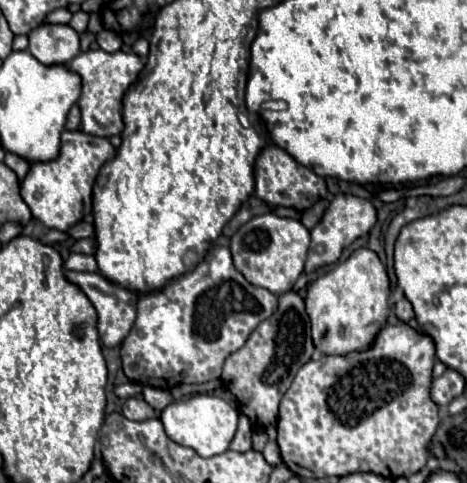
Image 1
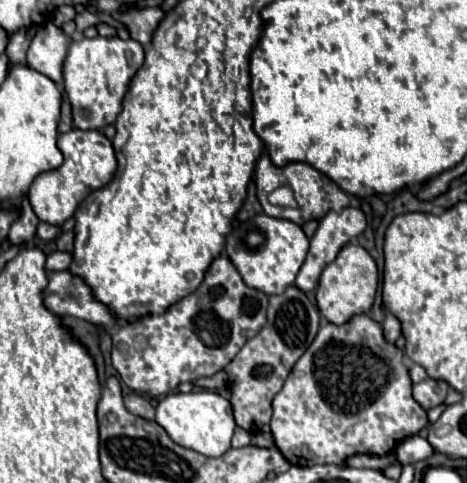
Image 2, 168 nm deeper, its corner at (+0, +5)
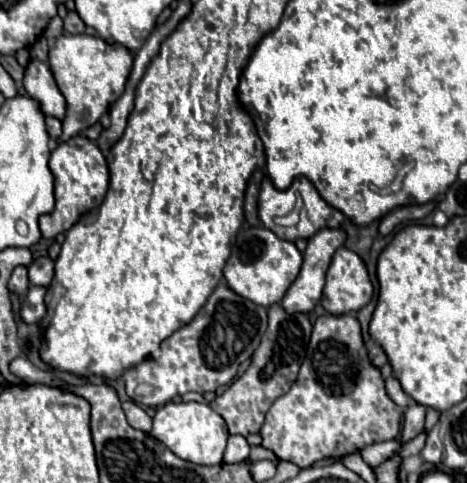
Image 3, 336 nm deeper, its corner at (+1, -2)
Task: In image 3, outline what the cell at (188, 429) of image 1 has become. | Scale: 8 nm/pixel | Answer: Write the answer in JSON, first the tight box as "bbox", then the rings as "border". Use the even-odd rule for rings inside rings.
{"bbox":[150,402,228,466],"border":[[[168,402],[154,416],[154,428],[150,430],[154,438],[158,438],[166,448],[170,448],[178,458],[188,460],[192,464],[214,466],[222,464],[228,430],[226,422],[220,414],[216,414],[208,404],[198,402]]]}

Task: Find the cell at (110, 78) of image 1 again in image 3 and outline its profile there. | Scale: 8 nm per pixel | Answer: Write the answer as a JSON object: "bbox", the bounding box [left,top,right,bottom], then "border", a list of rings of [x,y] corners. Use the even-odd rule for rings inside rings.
{"bbox":[48,34,132,142],"border":[[[62,34],[48,52],[48,64],[60,92],[68,102],[64,132],[58,138],[58,142],[66,142],[68,138],[96,124],[108,112],[108,106],[122,96],[132,70],[132,54],[124,46],[108,44],[98,36]]]}

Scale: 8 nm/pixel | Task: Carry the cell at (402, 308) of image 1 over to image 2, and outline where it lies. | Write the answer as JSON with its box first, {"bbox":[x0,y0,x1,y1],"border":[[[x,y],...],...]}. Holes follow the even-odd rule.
{"bbox":[383,313,401,343],"border":[[[387,313],[385,321],[383,321],[383,329],[385,329],[385,339],[395,343],[401,335],[401,325],[399,325],[399,319],[393,315],[393,313]]]}

